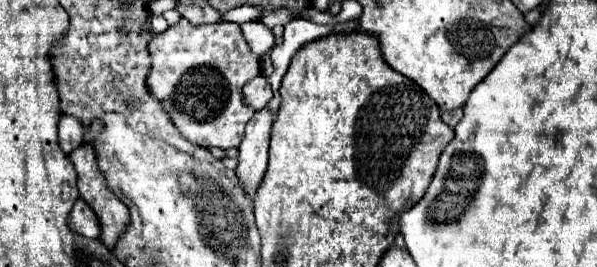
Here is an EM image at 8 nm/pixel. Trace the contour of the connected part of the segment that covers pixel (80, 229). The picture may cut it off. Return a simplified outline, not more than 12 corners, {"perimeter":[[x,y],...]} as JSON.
{"perimeter":[[76,199],[68,227],[88,239],[100,237],[94,211]]}

